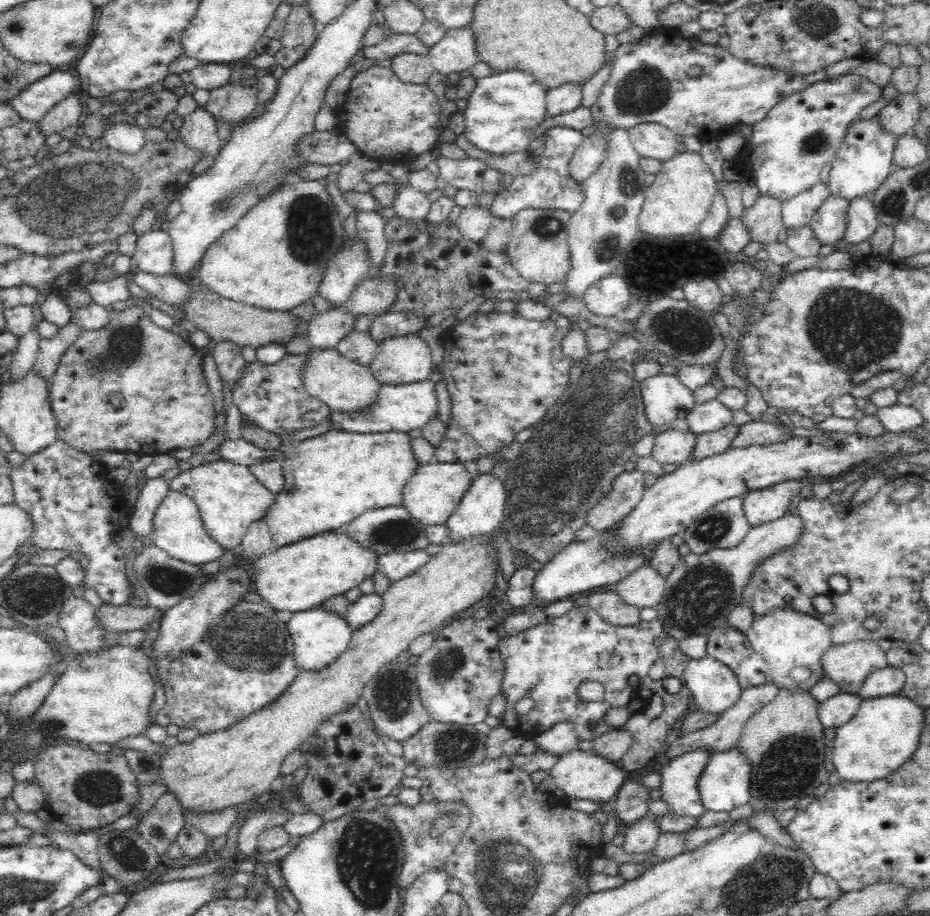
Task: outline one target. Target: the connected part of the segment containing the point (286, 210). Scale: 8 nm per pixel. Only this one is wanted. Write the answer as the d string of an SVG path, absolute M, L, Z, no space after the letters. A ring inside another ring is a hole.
M291 179L264 196L234 227L226 230L202 255L198 276L222 298L264 310L292 310L318 294L328 260L342 248L346 235L337 207L319 180Z

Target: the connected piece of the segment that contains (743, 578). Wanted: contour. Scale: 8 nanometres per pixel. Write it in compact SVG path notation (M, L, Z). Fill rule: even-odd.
M790 510L780 520L751 527L746 536L732 548L713 548L704 554L689 552L686 556L680 556L674 570L667 574L664 595L662 600L655 606L657 620L662 624L662 629L668 634L668 637L680 641L682 638L688 638L688 636L694 636L694 634L706 634L708 636L718 626L724 627L727 624L726 618L728 618L735 605L741 603L742 591L750 580L754 567L758 566L762 559L767 559L771 554L776 554L779 550L792 546L802 532L802 525L803 520L797 515L797 512Z

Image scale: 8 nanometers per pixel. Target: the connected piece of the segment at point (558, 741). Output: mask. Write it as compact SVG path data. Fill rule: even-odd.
M566 721L553 724L548 730L531 737L531 740L536 747L554 754L557 758L562 758L571 750L578 749L578 743L581 741L572 724Z

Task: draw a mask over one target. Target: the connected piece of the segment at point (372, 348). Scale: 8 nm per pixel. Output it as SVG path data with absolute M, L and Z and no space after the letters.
M352 329L346 336L343 336L334 347L344 358L367 367L374 360L374 355L378 354L378 344L370 333L356 329Z

